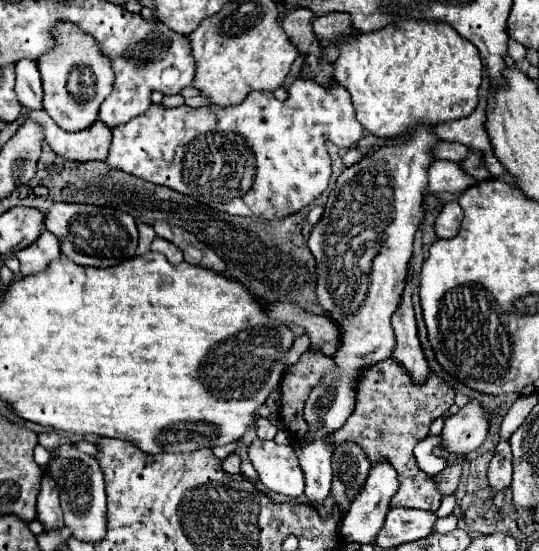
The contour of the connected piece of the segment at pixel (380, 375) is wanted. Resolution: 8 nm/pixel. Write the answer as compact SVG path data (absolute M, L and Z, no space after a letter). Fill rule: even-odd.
M389 357L359 371L355 387L355 409L349 415L347 423L331 433L327 439L333 443L333 449L337 449L341 443L353 441L361 445L371 465L379 465L381 461L385 461L397 471L399 489L391 499L391 507L437 511L443 495L437 487L435 477L419 469L413 449L429 435L431 423L441 417L453 403L453 387L435 371L431 371L423 383L415 383L403 365L397 359Z

